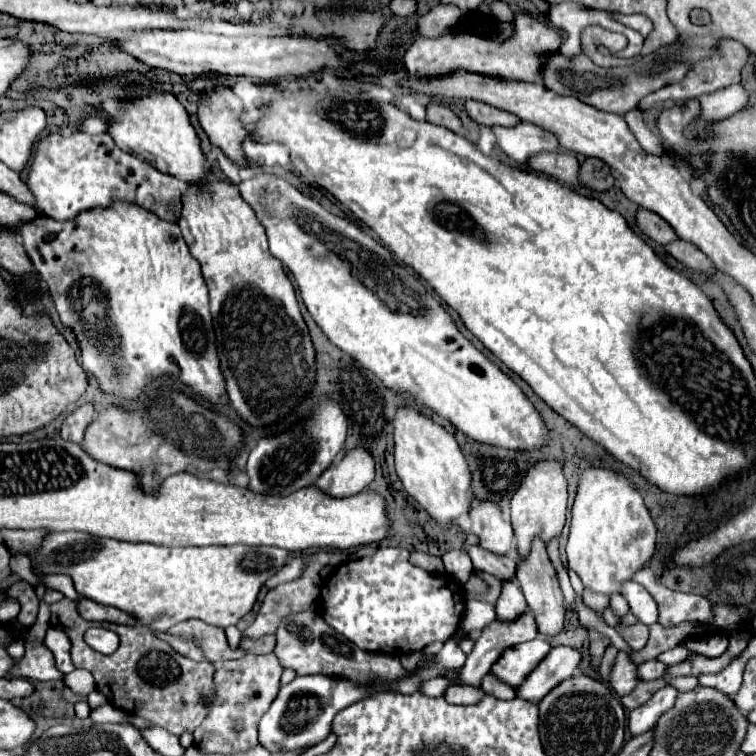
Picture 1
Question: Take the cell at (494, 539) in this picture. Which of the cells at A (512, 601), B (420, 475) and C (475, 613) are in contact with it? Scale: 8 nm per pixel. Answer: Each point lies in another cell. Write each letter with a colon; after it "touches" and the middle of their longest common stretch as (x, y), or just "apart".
A: apart
B: touches (471, 508)
C: apart

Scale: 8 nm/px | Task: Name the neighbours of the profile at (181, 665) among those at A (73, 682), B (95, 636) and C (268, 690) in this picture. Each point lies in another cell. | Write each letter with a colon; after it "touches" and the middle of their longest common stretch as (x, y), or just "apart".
A: touches (91, 673)
B: touches (97, 650)
C: touches (203, 700)

